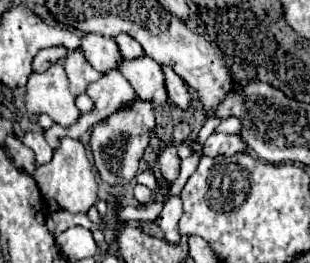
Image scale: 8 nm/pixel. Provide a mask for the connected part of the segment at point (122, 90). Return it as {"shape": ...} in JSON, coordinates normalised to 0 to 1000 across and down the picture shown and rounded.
{"shape":[[[381,262],[329,285],[310,316],[290,316],[277,354],[297,369],[303,414],[290,430],[271,430],[258,460],[303,460],[303,475],[387,414],[426,407],[445,384],[439,346]]]}

